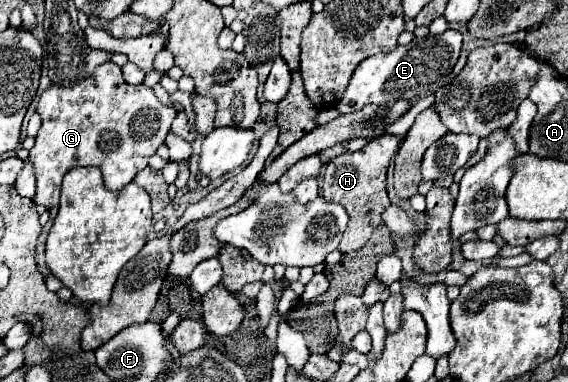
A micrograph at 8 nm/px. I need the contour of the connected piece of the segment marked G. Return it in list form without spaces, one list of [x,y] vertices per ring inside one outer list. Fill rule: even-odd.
[[[116,63],[100,65],[92,77],[80,81],[76,87],[48,87],[42,93],[36,111],[42,117],[42,127],[36,135],[36,145],[30,149],[28,157],[36,175],[36,195],[32,197],[32,201],[48,209],[58,205],[62,177],[74,167],[98,167],[104,177],[104,187],[110,191],[118,191],[128,185],[164,143],[164,137],[170,131],[170,123],[176,117],[176,109],[172,105],[160,103],[152,89],[144,85],[128,85]]]

